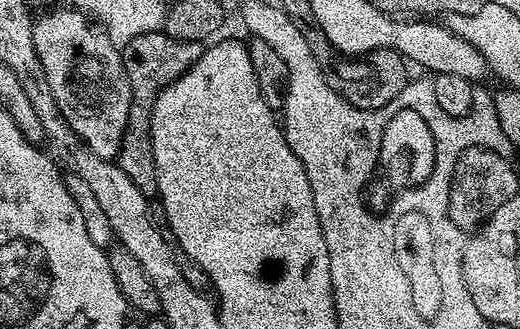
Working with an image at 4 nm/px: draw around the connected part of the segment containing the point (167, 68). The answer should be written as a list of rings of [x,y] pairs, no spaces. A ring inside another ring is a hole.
[[[165,30],[140,34],[140,38],[132,38],[121,49],[124,70],[128,74],[130,87],[130,109],[128,122],[124,126],[124,138],[120,142],[120,150],[116,163],[128,178],[147,198],[157,197],[156,158],[152,154],[152,138],[150,137],[150,119],[156,98],[176,78],[180,78],[193,64],[202,57],[204,44],[201,40],[174,40]]]

